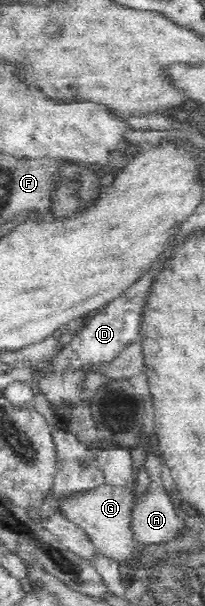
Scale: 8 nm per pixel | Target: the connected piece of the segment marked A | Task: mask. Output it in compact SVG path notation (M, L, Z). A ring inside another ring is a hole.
M147 453L145 472L149 476L149 490L143 493L137 502L134 502L131 522L131 527L135 531L135 539L144 546L175 540L179 536L179 532L183 532L183 526L185 525L183 518L177 514L177 506L175 506L173 498L169 496L167 488L161 484L160 470L161 457L158 453Z

